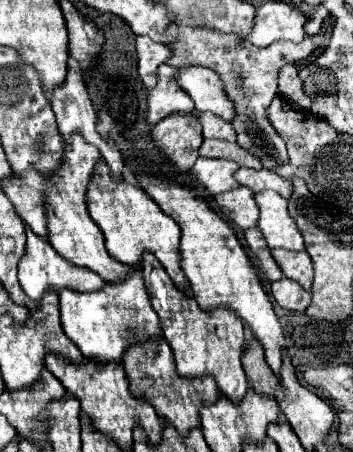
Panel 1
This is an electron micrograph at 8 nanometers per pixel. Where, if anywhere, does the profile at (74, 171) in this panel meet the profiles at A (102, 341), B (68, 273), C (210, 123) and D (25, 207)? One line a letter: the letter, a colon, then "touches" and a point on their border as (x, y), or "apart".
A: touches (123, 279)
B: touches (74, 264)
C: apart
D: touches (46, 208)

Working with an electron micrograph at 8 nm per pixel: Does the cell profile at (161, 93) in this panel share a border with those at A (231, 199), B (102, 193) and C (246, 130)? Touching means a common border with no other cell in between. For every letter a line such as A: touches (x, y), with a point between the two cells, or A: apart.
A: apart
B: apart
C: touches (171, 65)

